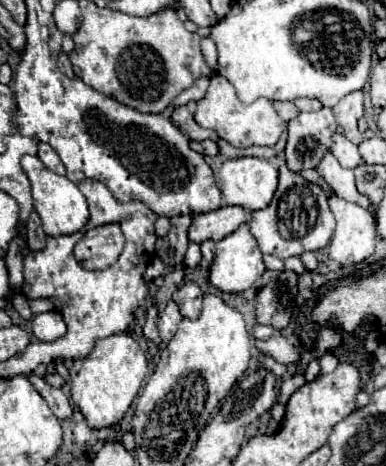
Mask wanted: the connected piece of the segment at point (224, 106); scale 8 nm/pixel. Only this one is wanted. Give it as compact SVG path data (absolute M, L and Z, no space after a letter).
M218 73L210 79L210 87L208 87L206 97L198 101L198 109L196 109L194 119L202 127L214 129L220 135L220 139L226 139L234 147L250 147L250 145L272 147L280 139L280 133L286 129L286 123L276 115L270 99L256 99L254 103L244 105L236 97L234 87Z

